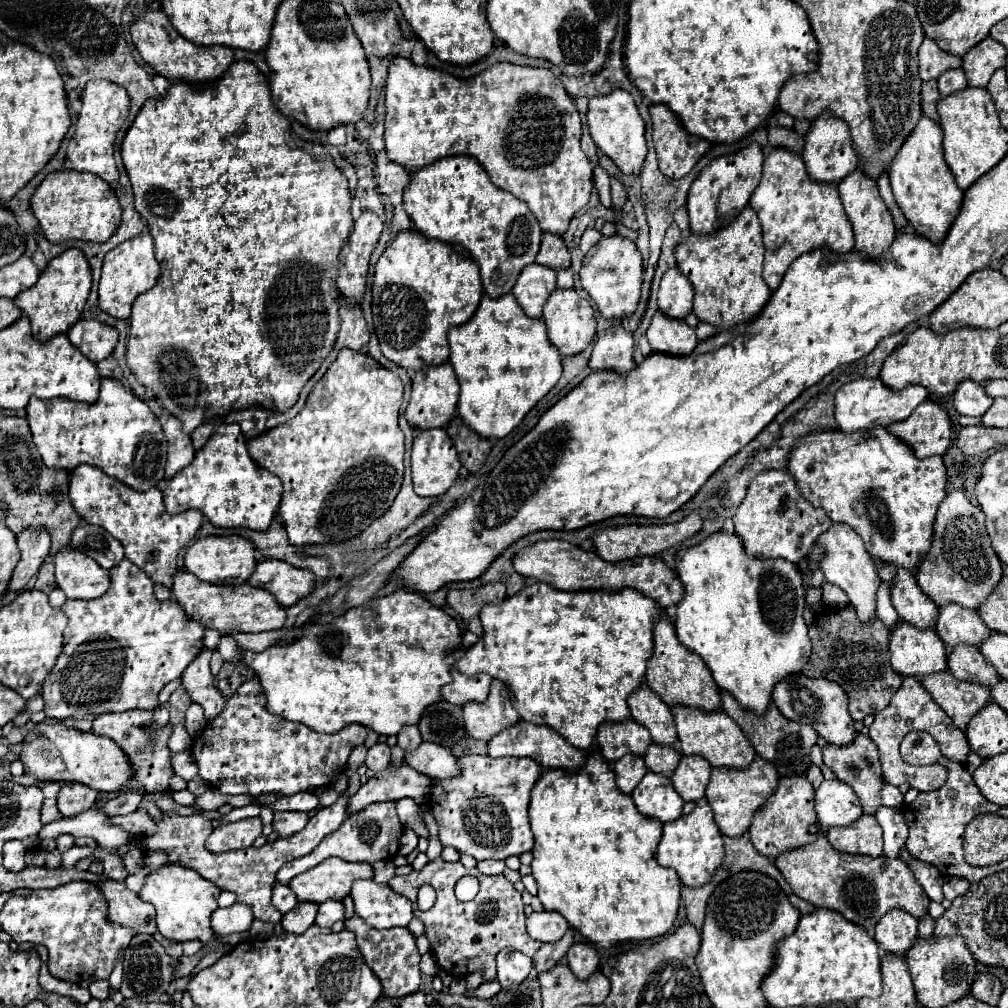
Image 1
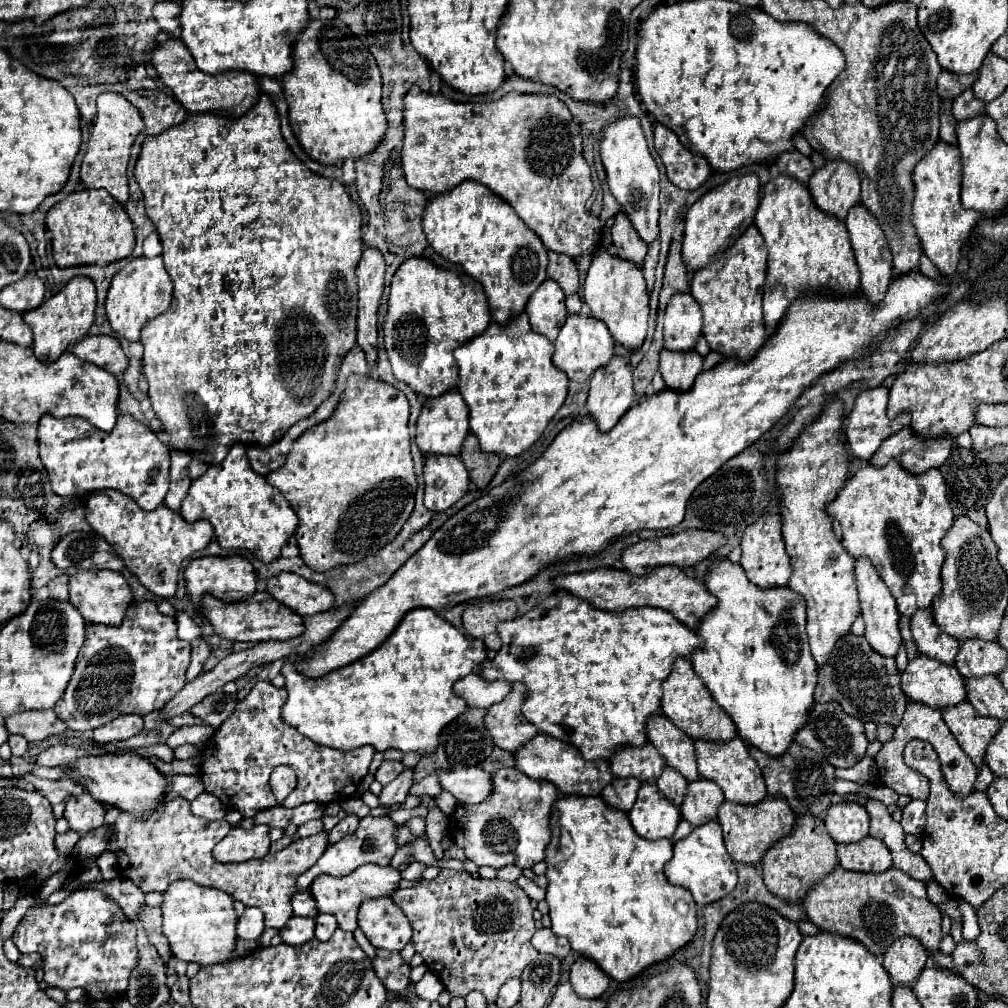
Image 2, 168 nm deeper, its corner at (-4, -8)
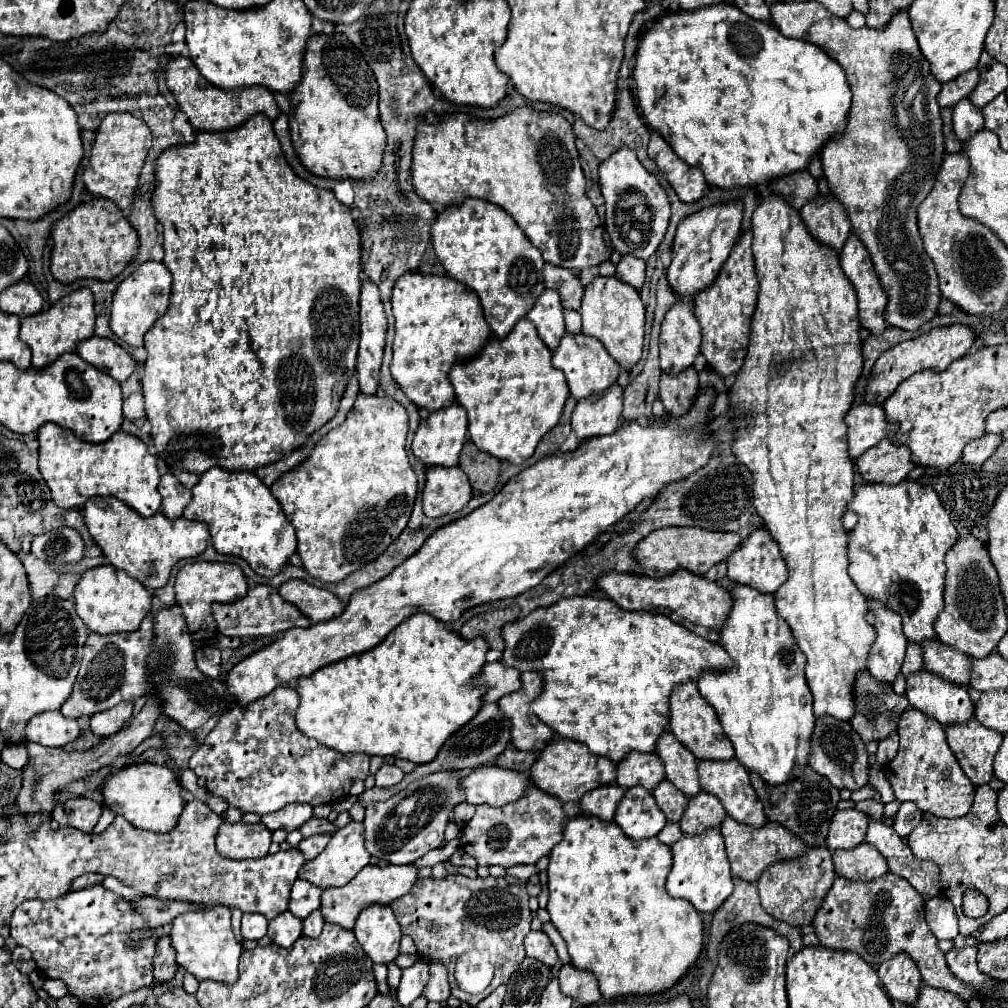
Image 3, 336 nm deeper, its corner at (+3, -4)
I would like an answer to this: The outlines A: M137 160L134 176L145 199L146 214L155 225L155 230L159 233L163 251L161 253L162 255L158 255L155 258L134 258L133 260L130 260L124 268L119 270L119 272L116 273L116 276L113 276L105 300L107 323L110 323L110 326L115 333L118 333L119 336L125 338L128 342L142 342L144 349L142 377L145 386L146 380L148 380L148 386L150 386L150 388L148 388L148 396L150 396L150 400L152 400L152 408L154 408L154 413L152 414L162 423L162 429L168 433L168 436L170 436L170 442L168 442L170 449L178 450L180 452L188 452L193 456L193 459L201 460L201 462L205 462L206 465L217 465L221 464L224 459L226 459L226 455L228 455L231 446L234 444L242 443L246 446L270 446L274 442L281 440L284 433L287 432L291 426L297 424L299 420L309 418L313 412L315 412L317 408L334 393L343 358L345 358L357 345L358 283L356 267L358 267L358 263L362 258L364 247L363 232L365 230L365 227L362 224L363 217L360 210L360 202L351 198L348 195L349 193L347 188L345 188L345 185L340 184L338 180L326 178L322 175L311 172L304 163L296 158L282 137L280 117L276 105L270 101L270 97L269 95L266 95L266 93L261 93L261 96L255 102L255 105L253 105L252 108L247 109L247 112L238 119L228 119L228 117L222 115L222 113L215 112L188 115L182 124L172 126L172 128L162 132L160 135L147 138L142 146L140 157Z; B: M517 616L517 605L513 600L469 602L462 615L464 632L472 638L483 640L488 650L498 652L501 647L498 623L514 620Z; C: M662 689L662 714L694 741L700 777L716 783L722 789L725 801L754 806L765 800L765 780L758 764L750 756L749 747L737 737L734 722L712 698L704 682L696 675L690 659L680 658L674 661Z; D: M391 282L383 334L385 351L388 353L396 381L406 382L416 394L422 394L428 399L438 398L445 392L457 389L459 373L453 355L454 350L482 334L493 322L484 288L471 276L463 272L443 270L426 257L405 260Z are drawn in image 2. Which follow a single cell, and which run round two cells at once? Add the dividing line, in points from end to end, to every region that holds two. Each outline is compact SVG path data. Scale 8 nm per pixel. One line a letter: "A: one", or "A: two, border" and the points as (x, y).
A: two, border (162, 255), (163, 266), (172, 283), (172, 297), (168, 307), (141, 329), (139, 340)
B: one
C: two, border (736, 737), (725, 742), (707, 741), (705, 739), (696, 739), (694, 741)
D: one

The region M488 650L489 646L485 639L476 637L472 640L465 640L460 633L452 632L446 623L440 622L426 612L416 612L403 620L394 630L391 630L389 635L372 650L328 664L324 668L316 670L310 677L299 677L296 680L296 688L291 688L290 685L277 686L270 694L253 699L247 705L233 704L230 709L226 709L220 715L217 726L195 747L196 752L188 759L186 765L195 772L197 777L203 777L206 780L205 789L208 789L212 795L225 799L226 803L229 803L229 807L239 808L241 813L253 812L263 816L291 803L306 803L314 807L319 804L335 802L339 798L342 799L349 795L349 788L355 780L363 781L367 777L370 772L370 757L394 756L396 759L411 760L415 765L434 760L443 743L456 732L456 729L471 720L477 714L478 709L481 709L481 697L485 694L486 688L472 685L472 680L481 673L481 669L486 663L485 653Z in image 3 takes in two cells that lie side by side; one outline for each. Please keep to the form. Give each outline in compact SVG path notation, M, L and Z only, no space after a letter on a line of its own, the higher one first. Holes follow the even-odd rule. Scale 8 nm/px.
M416 612L403 620L394 630L391 630L389 635L372 650L367 650L361 654L355 654L349 656L349 658L339 660L339 662L328 664L324 668L316 670L310 677L299 677L296 680L296 688L294 688L294 691L298 695L298 708L294 717L295 725L308 738L313 738L313 740L317 740L317 742L326 746L326 748L332 748L336 752L343 754L365 753L369 757L394 756L396 759L404 758L405 760L411 760L415 765L425 764L427 761L434 760L443 743L456 732L456 729L461 728L461 725L471 720L477 714L478 709L481 709L481 697L485 694L486 688L472 685L472 680L481 673L481 669L486 663L485 653L488 650L489 646L485 639L476 637L472 640L465 640L465 638L461 637L460 633L452 632L446 623L440 622L440 620L433 618L433 616L426 612Z
M290 685L277 686L270 694L253 699L247 705L233 704L220 715L217 726L195 747L196 752L186 765L197 777L206 780L205 789L225 799L229 807L239 808L241 813L253 812L263 816L291 803L306 803L314 807L348 796L352 783L363 781L370 772L370 757L365 753L336 752L305 736L295 725L297 708L298 695Z

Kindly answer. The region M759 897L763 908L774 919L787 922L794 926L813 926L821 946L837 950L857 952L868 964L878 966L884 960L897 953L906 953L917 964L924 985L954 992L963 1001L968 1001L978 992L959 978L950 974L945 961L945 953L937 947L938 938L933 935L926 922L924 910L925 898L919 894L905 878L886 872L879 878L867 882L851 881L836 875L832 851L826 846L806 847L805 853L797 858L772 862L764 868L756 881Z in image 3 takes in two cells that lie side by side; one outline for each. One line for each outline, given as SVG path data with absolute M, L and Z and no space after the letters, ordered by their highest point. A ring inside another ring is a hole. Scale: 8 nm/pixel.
M826 846L806 847L805 853L797 858L772 862L764 868L763 873L759 875L756 881L759 897L763 908L767 913L774 916L774 919L787 922L794 926L811 925L817 909L821 906L823 898L827 895L829 888L833 885L836 876L834 862L832 860L832 851Z
M891 871L867 882L851 881L843 876L836 875L833 885L829 888L821 906L817 909L812 920L812 926L821 946L857 952L863 957L863 960L874 966L880 965L884 960L888 960L890 956L897 953L906 953L917 964L924 985L954 992L967 1002L973 995L978 995L978 992L970 984L965 984L965 982L950 974L945 961L945 953L937 947L938 938L933 935L926 922L924 904L923 895L919 894L905 878L893 874Z

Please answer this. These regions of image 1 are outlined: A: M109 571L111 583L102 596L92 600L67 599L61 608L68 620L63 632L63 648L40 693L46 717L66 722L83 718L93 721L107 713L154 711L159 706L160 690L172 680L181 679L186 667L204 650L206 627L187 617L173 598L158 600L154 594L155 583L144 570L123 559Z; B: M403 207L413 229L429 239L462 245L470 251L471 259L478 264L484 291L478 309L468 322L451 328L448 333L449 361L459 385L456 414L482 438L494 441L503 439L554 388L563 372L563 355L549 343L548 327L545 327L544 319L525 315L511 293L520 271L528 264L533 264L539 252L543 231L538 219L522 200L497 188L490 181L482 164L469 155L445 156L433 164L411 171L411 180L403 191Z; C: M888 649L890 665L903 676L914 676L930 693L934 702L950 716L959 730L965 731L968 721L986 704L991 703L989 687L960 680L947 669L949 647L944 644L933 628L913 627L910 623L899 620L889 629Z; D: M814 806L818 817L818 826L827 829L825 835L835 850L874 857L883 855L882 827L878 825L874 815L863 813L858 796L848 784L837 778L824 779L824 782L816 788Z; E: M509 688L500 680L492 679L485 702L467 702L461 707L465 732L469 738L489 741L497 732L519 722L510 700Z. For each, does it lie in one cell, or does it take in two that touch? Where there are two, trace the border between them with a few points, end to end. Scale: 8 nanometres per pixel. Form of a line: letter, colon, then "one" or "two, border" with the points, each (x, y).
A: one
B: two, border (484, 293), (492, 297), (510, 293)
C: two, border (946, 669), (935, 671), (932, 674), (916, 676)
D: two, border (863, 813), (846, 825), (831, 826), (827, 829)
E: one

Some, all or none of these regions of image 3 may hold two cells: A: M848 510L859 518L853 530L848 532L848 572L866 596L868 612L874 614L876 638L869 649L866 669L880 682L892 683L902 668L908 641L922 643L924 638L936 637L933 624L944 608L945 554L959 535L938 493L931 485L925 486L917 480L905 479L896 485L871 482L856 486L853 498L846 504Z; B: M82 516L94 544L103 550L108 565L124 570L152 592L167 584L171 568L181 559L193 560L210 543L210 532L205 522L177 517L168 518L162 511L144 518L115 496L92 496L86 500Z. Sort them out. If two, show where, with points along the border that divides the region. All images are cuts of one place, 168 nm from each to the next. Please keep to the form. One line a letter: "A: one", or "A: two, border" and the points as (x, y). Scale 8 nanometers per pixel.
A: two, border (866, 597), (874, 597), (900, 616), (901, 630), (908, 640)
B: one

